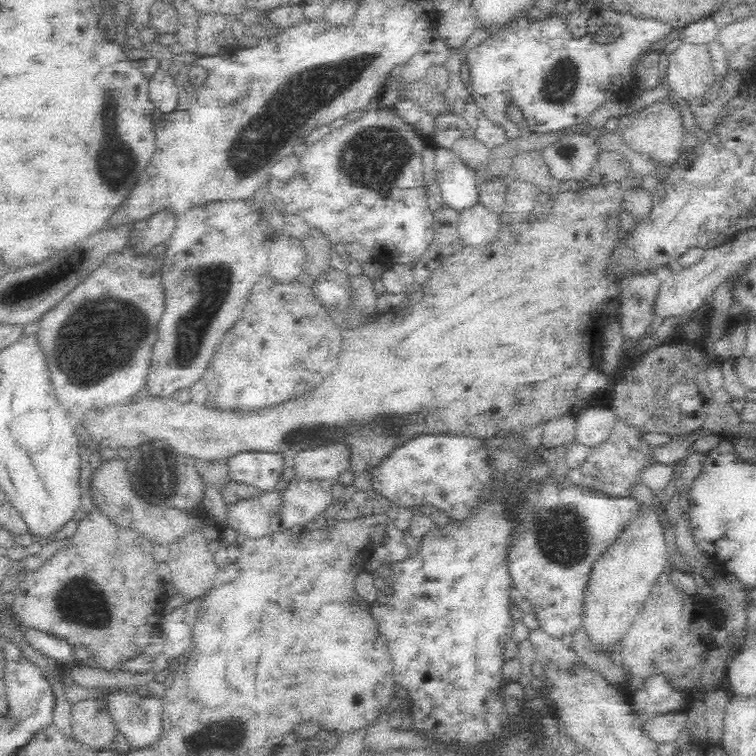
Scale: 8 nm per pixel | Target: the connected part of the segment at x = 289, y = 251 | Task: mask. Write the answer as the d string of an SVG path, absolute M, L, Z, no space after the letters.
M278 234L270 248L270 274L276 280L292 280L304 274L306 254L303 242L294 238L296 234Z

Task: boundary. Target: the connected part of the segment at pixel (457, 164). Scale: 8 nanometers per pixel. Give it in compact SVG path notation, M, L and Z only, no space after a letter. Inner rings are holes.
M434 147L434 184L438 184L441 192L441 200L444 206L450 210L462 212L479 202L479 188L477 187L478 173L465 165L461 158L452 149Z

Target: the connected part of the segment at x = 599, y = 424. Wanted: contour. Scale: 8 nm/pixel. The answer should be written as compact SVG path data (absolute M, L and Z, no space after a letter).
M596 402L586 404L586 408L578 413L578 418L570 422L574 442L589 448L608 440L618 419L612 408L604 406L604 402L600 406L594 404Z

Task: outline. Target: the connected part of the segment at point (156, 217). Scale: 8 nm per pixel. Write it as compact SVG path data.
M169 208L154 212L150 216L135 222L134 232L129 244L136 247L138 253L146 253L151 249L165 243L174 233L178 214Z

